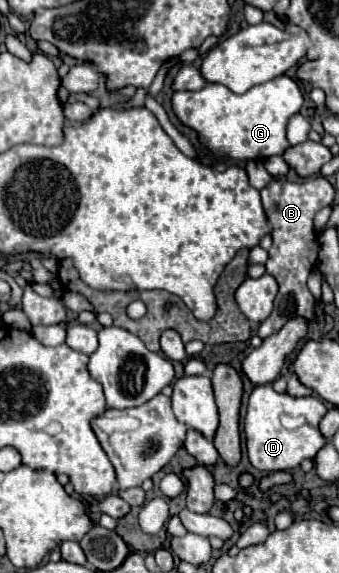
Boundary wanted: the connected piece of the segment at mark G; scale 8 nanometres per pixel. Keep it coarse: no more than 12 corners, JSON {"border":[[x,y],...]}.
{"border":[[281,75],[237,95],[173,93],[209,153],[263,161],[289,147],[303,93]]}

